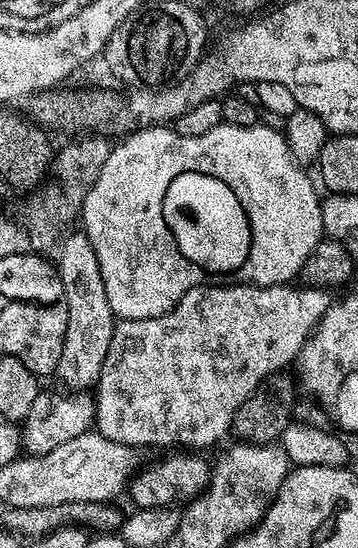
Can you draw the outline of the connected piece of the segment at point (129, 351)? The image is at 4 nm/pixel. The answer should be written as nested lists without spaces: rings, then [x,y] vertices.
[[[238,284],[235,286],[196,286],[186,292],[163,316],[155,316],[147,320],[131,320],[130,318],[118,321],[113,327],[111,348],[107,348],[107,360],[103,360],[103,372],[99,376],[95,387],[95,405],[97,417],[95,430],[107,440],[117,441],[121,445],[132,448],[139,446],[169,446],[178,442],[181,448],[201,448],[197,446],[213,446],[226,433],[230,433],[235,412],[248,398],[259,389],[262,382],[269,377],[286,369],[285,366],[294,361],[305,347],[305,341],[313,335],[321,318],[328,312],[331,299],[330,291],[320,286],[308,284],[286,284],[284,286],[255,286],[252,284]]]

